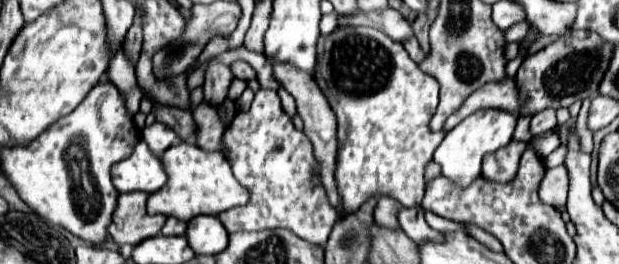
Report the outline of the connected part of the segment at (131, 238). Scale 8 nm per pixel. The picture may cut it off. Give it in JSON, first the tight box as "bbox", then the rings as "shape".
{"bbox":[109,193,167,245],"shape":[[[123,193],[117,199],[117,207],[113,213],[113,223],[109,225],[109,235],[117,245],[137,245],[149,237],[159,235],[167,217],[149,215],[145,211],[147,193]]]}

